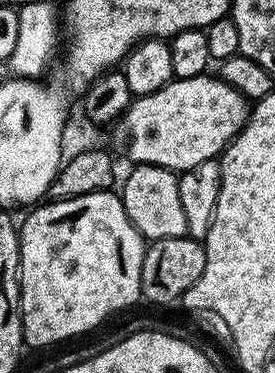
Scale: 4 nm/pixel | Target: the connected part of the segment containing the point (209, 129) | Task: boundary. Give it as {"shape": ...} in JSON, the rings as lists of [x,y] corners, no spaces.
{"shape":[[[210,73],[192,78],[172,77],[157,92],[138,95],[123,115],[114,123],[116,155],[124,154],[131,164],[163,166],[166,170],[182,172],[201,164],[201,160],[218,159],[228,142],[232,142],[247,122],[249,100],[237,88]]]}

